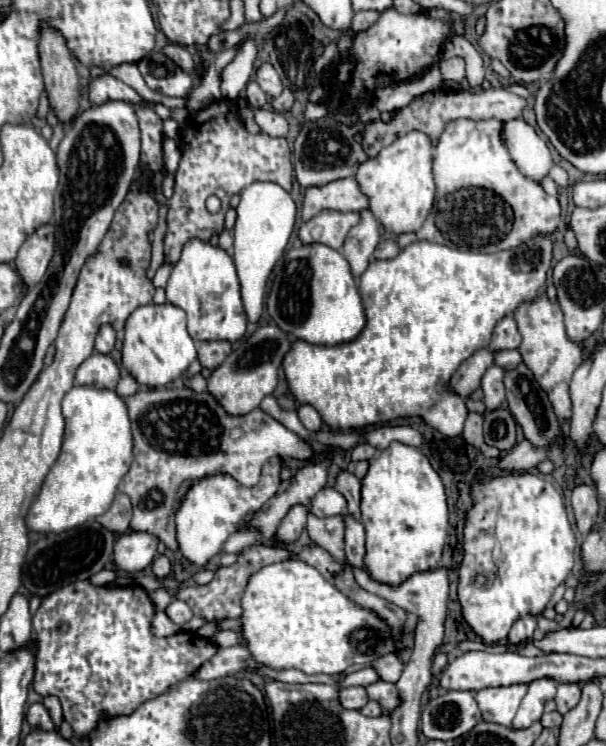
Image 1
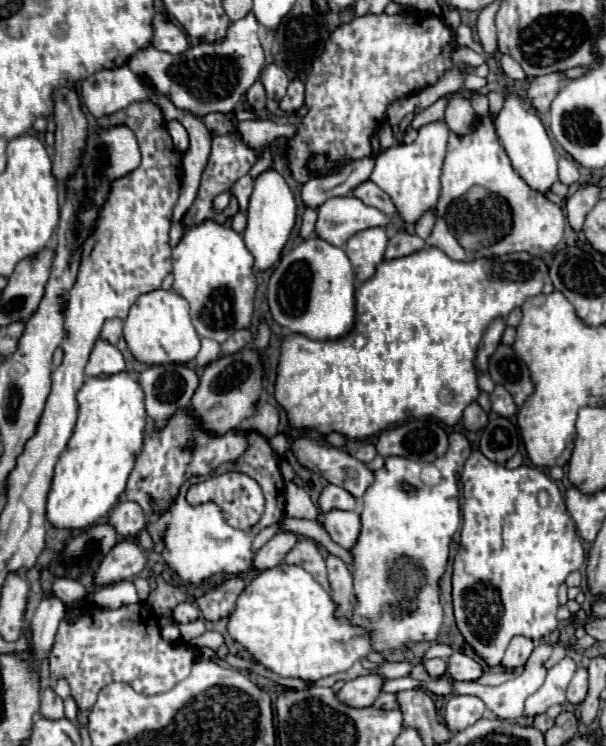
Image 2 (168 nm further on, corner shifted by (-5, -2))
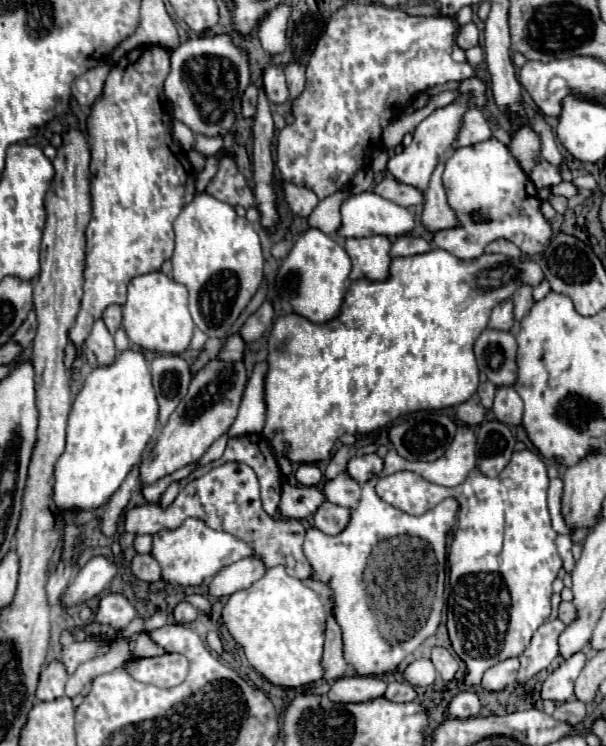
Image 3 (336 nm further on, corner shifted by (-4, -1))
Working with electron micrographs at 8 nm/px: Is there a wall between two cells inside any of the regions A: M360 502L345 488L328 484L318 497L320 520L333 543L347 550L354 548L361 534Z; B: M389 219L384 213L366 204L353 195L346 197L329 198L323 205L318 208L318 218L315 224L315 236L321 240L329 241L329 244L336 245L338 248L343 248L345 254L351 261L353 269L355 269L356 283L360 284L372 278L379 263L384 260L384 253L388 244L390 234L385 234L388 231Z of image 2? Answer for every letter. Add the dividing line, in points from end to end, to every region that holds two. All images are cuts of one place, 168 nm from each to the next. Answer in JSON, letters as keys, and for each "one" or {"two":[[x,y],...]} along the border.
{"A":{"two":[[358,510],[330,509],[321,516]]},"B":{"two":[[386,227],[372,226],[360,229],[343,247]]}}

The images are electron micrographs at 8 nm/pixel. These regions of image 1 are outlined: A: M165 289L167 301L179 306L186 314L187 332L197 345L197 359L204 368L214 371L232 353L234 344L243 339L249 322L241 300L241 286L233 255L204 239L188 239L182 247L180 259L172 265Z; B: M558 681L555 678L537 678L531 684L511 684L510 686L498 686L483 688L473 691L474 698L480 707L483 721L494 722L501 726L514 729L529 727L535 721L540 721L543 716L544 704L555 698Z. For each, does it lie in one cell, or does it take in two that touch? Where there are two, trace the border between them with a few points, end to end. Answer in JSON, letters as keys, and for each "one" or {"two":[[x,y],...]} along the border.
{"A":{"two":[[196,342],[199,340],[225,339],[233,344]]},"B":{"two":[[529,684],[515,711],[511,726]]}}

